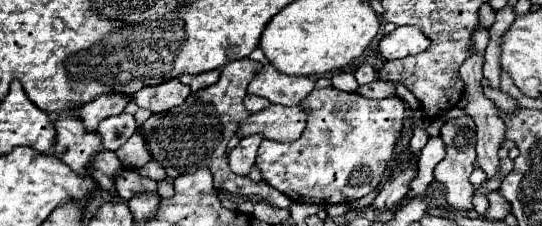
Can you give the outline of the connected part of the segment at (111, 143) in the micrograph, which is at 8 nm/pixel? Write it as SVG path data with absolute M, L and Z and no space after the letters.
M123 112L119 116L113 116L113 118L107 118L105 122L101 122L95 132L101 136L103 148L115 152L135 132L135 118L131 114Z

